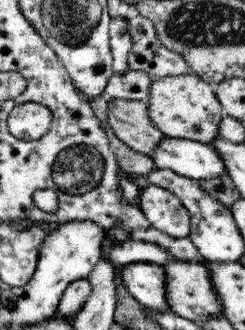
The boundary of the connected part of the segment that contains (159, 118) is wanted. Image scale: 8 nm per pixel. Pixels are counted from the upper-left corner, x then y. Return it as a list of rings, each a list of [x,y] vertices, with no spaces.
[[[195,74],[152,78],[146,103],[150,120],[170,138],[195,140],[208,145],[220,136],[218,128],[224,116],[214,86]]]

